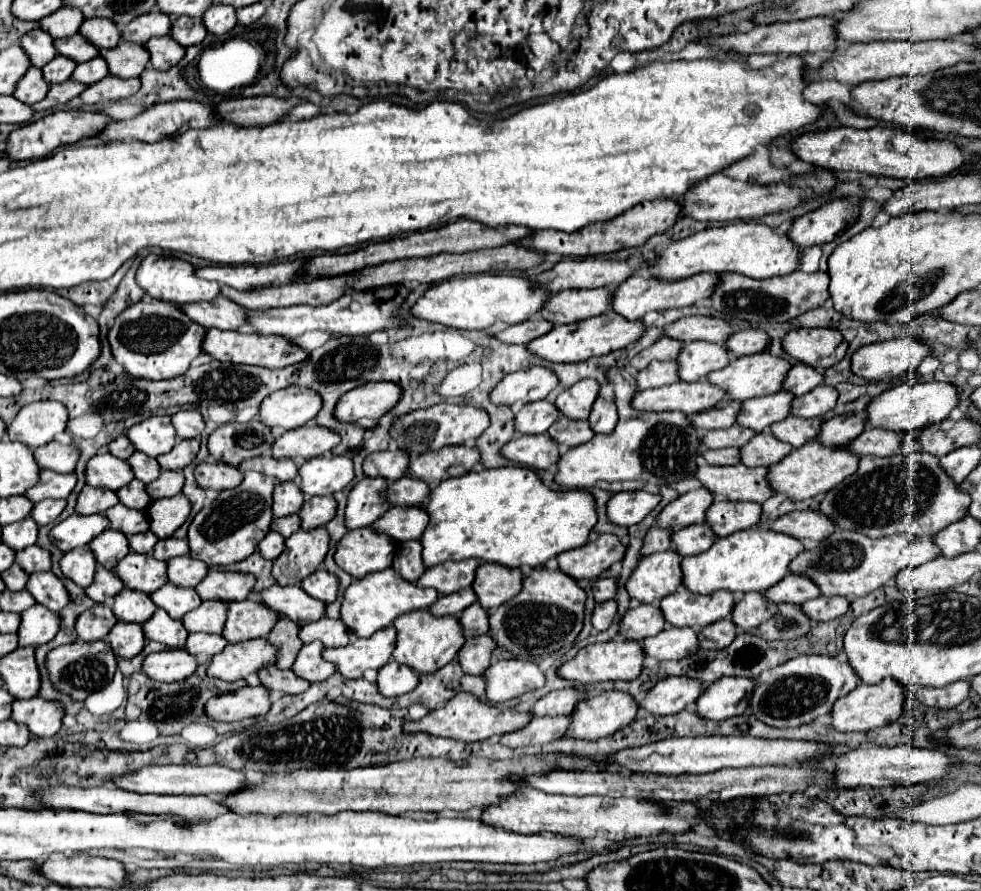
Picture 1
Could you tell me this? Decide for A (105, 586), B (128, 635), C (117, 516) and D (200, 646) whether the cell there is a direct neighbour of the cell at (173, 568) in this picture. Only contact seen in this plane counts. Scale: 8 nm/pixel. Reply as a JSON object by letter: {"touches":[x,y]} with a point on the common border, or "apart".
{"A":"apart","B":"apart","C":"apart","D":"apart"}

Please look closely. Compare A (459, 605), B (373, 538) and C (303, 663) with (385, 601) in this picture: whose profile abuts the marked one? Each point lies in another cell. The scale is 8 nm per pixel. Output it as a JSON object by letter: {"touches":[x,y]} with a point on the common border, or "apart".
{"A":{"touches":[433,601]},"B":{"touches":[371,571]},"C":"apart"}

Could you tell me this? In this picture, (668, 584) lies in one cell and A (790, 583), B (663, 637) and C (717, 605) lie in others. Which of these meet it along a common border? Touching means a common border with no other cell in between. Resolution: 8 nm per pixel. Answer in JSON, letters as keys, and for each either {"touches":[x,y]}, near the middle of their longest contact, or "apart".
{"A":"apart","B":"apart","C":{"touches":[668,594]}}

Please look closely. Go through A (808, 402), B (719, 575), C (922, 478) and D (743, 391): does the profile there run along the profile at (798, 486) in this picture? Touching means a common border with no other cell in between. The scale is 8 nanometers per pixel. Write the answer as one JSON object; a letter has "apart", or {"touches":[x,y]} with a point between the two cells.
{"A":"apart","B":"apart","C":{"touches":[844,478]},"D":"apart"}

